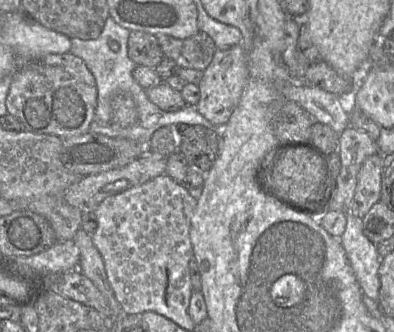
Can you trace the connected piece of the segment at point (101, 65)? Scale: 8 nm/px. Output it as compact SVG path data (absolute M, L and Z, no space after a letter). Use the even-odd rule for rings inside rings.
M109 16L104 28L97 39L82 40L71 39L70 53L81 58L94 76L97 87L97 106L89 131L113 138L125 138L141 144L148 144L153 133L165 126L184 123L188 125L202 125L206 128L221 133L221 129L214 126L204 118L195 106L186 105L181 110L167 112L153 104L147 97L146 90L133 78L133 71L137 66L128 56L128 29L117 24ZM109 42L119 44L119 50L114 52L109 48Z

